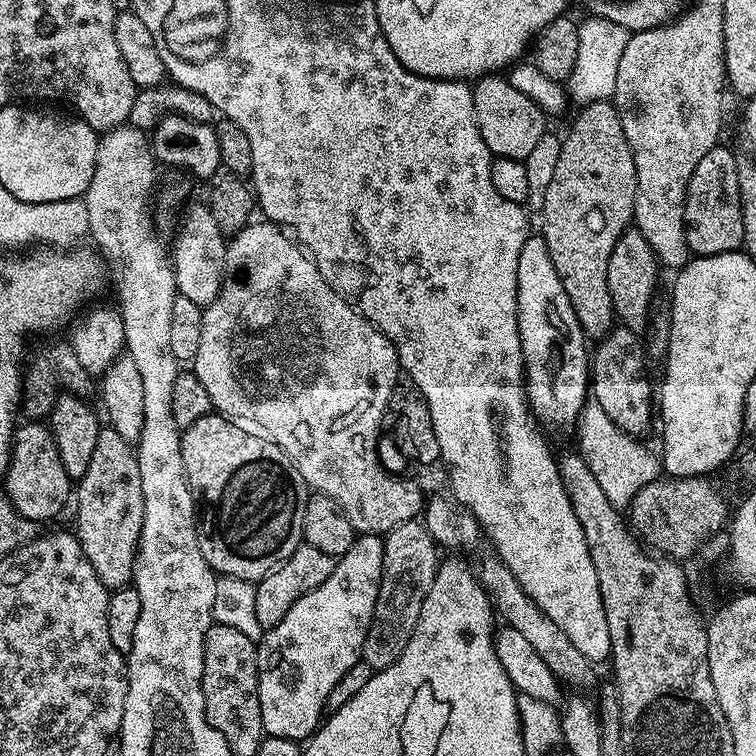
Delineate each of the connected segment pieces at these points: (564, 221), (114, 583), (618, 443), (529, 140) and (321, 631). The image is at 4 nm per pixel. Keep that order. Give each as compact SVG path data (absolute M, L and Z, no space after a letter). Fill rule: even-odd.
M594 100L583 105L579 111L576 121L568 128L568 137L565 135L561 139L558 166L546 190L546 202L538 210L539 231L548 247L548 257L554 262L554 270L562 282L562 290L566 290L566 298L570 298L570 306L574 306L580 328L589 341L599 342L617 323L614 302L610 298L608 267L618 238L633 223L636 167L615 103Z
M111 426L101 427L98 443L86 474L74 492L76 528L74 535L94 566L94 574L109 590L129 587L136 571L136 551L140 545L144 521L142 474L138 474L136 449L117 434Z
M594 398L589 399L580 412L578 429L580 428L580 445L578 451L580 457L590 466L590 474L598 478L598 486L606 493L606 498L614 507L621 510L631 505L632 499L650 482L654 482L661 475L662 460L659 455L648 456L643 448L643 443L631 438L617 426L610 422L610 414L602 410L602 406Z
M484 74L471 85L476 125L482 134L482 142L491 150L493 157L524 160L534 150L538 138L546 134L546 113L526 94L514 90L507 78L500 74Z
M376 534L357 535L350 550L336 560L330 578L318 590L302 594L286 610L286 618L260 637L256 665L262 722L268 736L304 742L320 727L330 690L350 666L361 663L360 651L378 602L383 565L383 539Z

